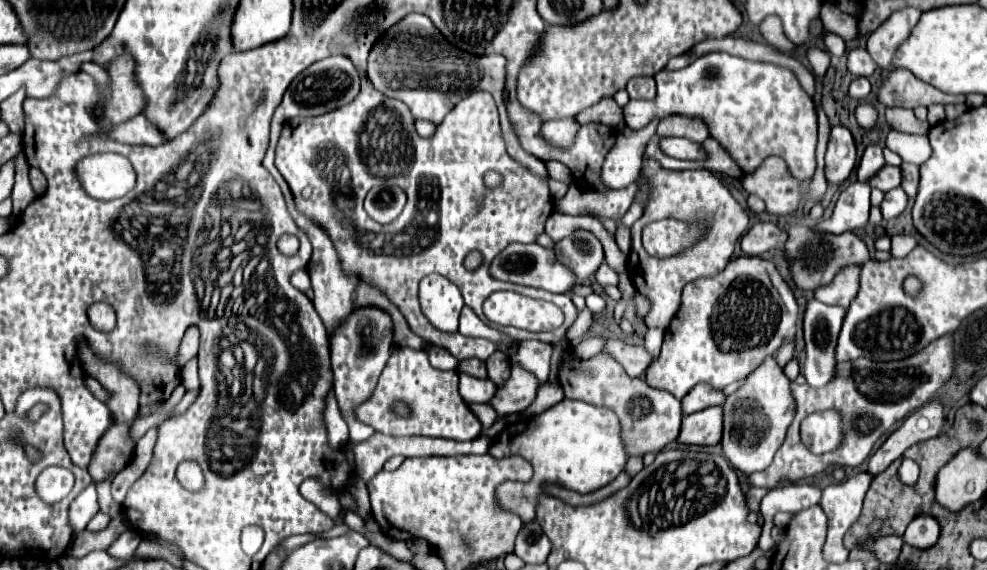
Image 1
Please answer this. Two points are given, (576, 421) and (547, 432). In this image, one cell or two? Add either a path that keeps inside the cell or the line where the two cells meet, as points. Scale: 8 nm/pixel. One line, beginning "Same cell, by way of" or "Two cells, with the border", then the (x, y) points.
Same cell, by way of (561, 428)

